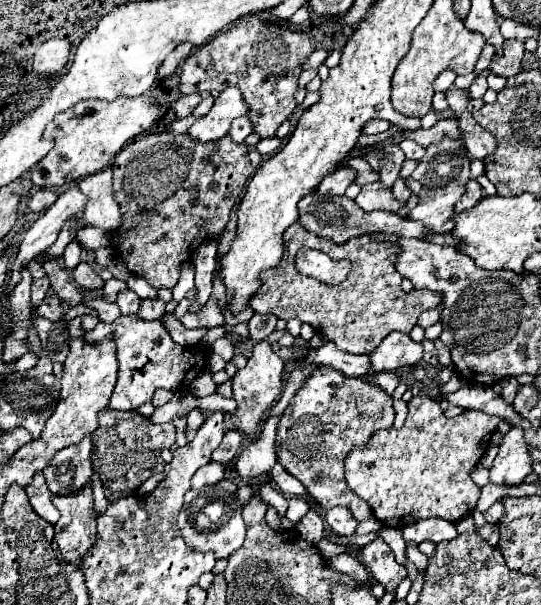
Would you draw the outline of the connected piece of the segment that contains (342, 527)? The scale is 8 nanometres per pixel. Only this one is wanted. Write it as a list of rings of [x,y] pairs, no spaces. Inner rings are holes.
[[[335,507],[335,509],[329,509],[325,513],[325,521],[327,525],[331,527],[331,531],[335,535],[355,535],[355,529],[359,525],[359,521],[355,521],[353,513],[349,509],[343,509],[343,507]]]

